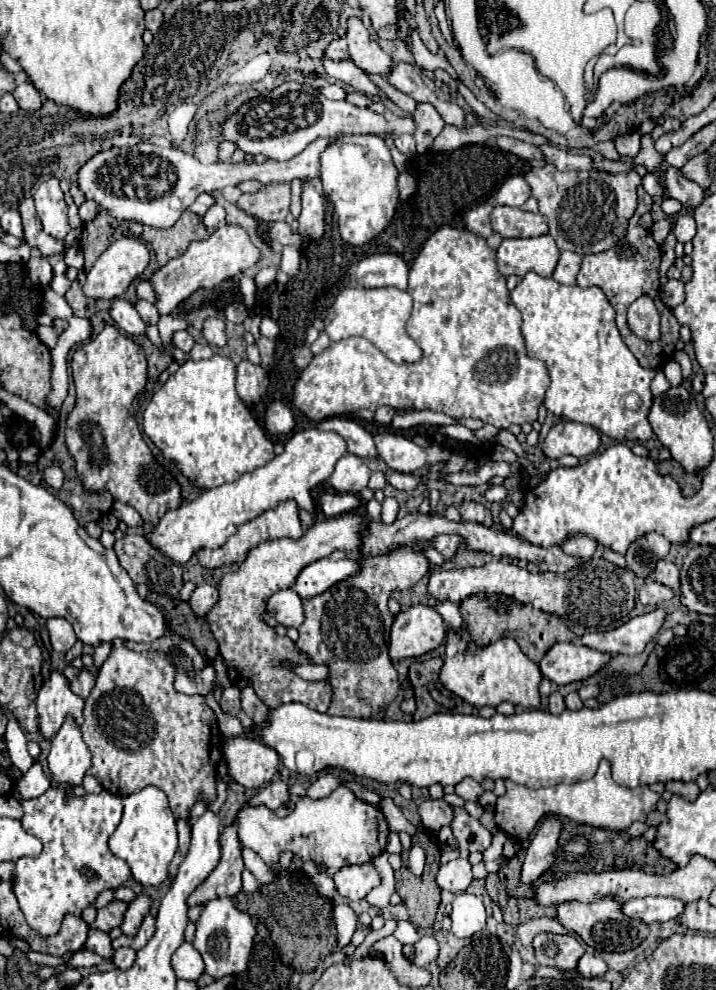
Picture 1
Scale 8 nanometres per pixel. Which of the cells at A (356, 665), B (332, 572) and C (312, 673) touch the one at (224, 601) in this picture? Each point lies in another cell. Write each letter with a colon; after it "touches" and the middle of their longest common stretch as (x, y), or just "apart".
A: touches (303, 651)
B: touches (306, 565)
C: touches (303, 677)

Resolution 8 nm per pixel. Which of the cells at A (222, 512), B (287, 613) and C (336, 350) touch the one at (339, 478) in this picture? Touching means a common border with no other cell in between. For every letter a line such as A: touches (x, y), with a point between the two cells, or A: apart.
A: touches (334, 467)
B: apart
C: apart

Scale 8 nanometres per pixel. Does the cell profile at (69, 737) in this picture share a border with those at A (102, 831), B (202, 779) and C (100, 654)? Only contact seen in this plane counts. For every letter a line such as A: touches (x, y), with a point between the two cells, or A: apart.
A: touches (61, 790)
B: touches (88, 749)
C: apart

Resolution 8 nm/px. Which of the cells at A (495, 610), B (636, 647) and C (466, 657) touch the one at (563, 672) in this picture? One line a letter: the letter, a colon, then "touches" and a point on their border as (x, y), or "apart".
A: touches (554, 644)
B: touches (592, 648)
C: touches (539, 669)

